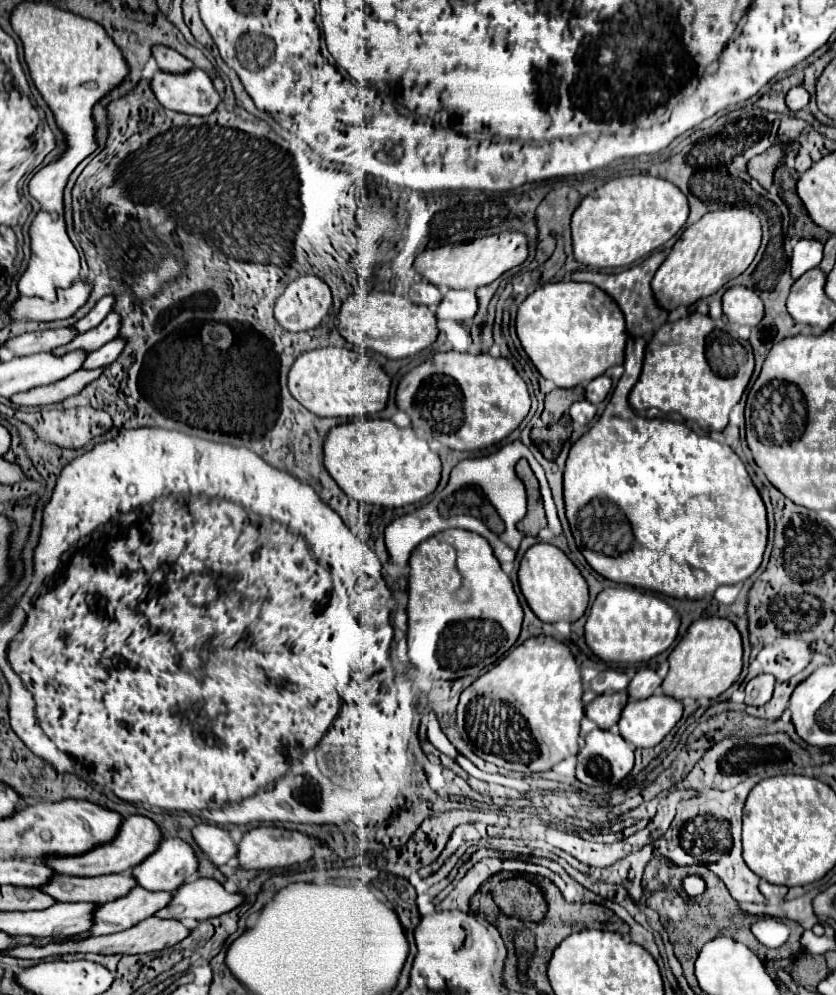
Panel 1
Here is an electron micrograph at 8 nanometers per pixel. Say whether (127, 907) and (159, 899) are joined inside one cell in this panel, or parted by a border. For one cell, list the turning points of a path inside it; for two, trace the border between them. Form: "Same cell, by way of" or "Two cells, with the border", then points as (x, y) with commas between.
Same cell, by way of (136, 909)

